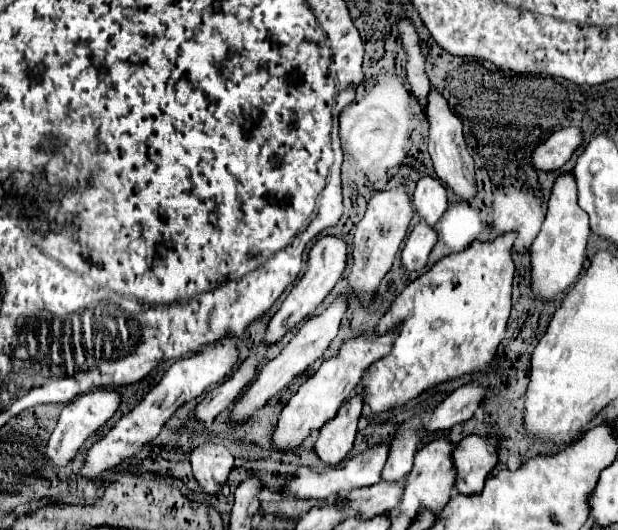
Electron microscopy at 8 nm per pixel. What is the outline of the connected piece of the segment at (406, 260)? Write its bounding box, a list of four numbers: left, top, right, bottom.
[401,220,437,270]

